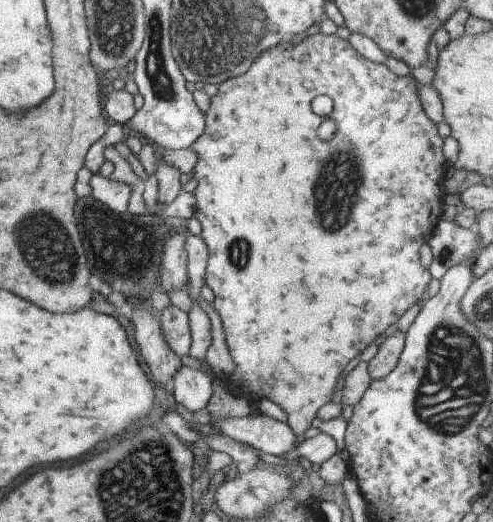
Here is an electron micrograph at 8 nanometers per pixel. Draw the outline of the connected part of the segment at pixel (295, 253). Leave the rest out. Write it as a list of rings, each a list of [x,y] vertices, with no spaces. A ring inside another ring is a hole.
[[[317,30],[310,31],[310,33],[308,33],[299,43],[296,43],[296,45],[293,45],[290,42],[280,42],[277,46],[269,47],[263,52],[260,52],[260,55],[250,63],[250,67],[248,67],[244,73],[228,78],[226,81],[217,85],[217,92],[213,96],[209,97],[209,106],[205,109],[203,116],[205,120],[202,133],[189,147],[195,153],[195,164],[190,173],[190,175],[195,179],[195,186],[191,192],[196,200],[192,216],[195,217],[201,225],[200,237],[204,240],[208,250],[208,259],[205,269],[205,285],[207,285],[212,290],[212,293],[214,293],[214,302],[212,303],[212,307],[220,317],[229,355],[237,366],[236,373],[228,375],[226,379],[230,379],[230,381],[232,381],[232,383],[230,383],[230,389],[233,390],[235,394],[255,399],[265,397],[278,404],[286,415],[287,426],[296,436],[296,443],[292,445],[292,447],[294,447],[292,450],[295,450],[305,440],[304,431],[310,427],[310,421],[315,417],[317,409],[322,404],[332,401],[331,393],[336,385],[336,380],[338,379],[340,372],[357,360],[362,349],[369,346],[371,343],[374,343],[374,339],[376,339],[376,337],[381,333],[384,333],[387,327],[390,327],[392,323],[396,324],[396,321],[402,317],[404,311],[410,309],[414,303],[420,303],[420,301],[426,297],[426,287],[428,287],[428,283],[430,283],[430,280],[432,279],[429,271],[420,264],[418,249],[420,249],[420,245],[427,241],[433,227],[438,223],[438,221],[440,221],[438,211],[443,207],[443,203],[440,203],[440,201],[443,197],[444,191],[447,189],[444,179],[446,173],[448,173],[448,169],[451,170],[451,164],[444,160],[444,157],[442,156],[442,138],[440,138],[436,132],[436,124],[428,119],[428,116],[422,109],[417,94],[417,83],[415,82],[415,79],[411,75],[396,75],[385,64],[374,63],[365,59],[363,56],[360,56],[352,46],[350,46],[348,40],[341,39],[337,34],[324,35]],[[316,95],[328,95],[332,100],[332,113],[330,113],[330,115],[326,115],[326,117],[318,117],[318,115],[314,115],[314,113],[310,111],[310,101],[312,101]],[[324,119],[334,119],[334,125],[336,125],[336,127],[334,127],[332,137],[330,137],[330,139],[326,139],[326,141],[322,141],[322,139],[318,139],[318,137],[316,137],[316,129],[318,129],[318,125],[320,125]],[[234,239],[236,239],[236,247],[240,247],[240,245],[242,245],[242,249],[238,249],[238,251],[240,251],[240,253],[244,251],[244,255],[236,255],[236,259],[234,259]]]

